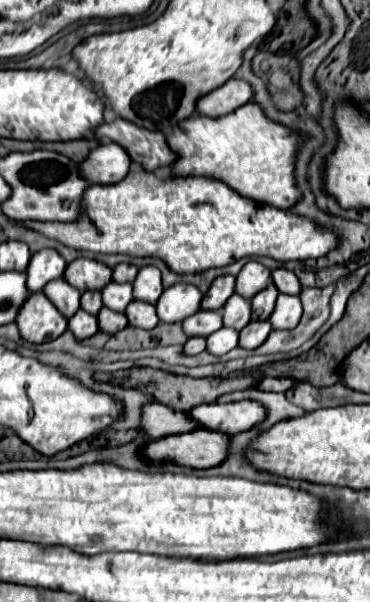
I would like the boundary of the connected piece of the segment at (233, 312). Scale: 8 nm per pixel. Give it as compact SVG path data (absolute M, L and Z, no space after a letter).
M238 294L230 296L230 300L226 300L222 306L222 320L224 326L242 330L250 322L250 302Z

